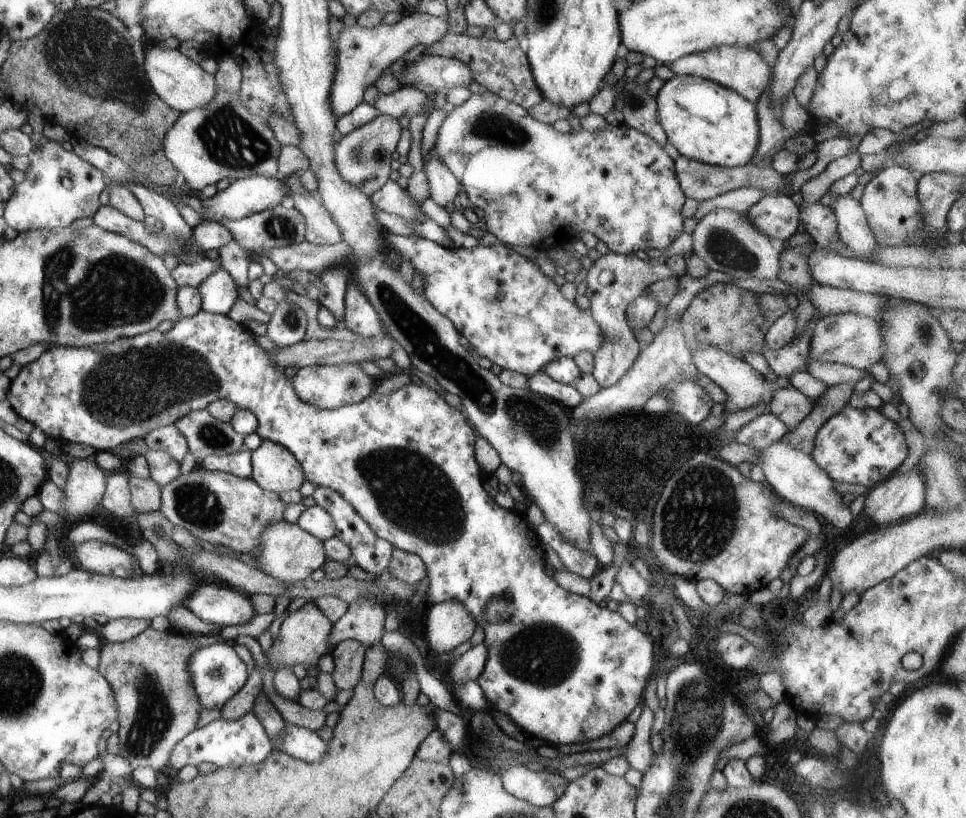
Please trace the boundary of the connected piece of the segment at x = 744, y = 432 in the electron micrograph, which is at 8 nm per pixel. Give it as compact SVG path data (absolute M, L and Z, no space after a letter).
M761 414L741 427L734 441L760 451L780 441L788 431L786 423L775 414Z

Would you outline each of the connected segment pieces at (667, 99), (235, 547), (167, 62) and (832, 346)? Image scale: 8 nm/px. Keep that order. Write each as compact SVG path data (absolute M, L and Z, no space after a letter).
M674 75L663 81L658 94L657 119L667 136L667 142L686 158L712 166L739 167L750 163L759 143L759 124L756 107L736 91L711 80L686 75Z
M197 466L189 474L180 474L161 487L159 510L174 526L186 528L198 540L254 557L263 531L268 525L285 521L287 507L278 493L264 490L252 476L239 477L234 473L209 471Z
M148 42L145 48L145 72L155 92L180 114L207 107L217 96L215 76L204 71L196 61L176 50L164 50L161 44Z
M852 313L823 316L816 323L809 345L809 356L821 363L838 363L868 370L883 357L883 329L876 319Z

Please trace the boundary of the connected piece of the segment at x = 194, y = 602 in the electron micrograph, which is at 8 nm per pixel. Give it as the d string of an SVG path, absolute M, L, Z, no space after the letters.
M208 582L202 585L197 591L183 602L191 613L194 613L200 620L207 623L224 624L226 626L247 623L255 614L250 597L242 596L238 590L218 586Z

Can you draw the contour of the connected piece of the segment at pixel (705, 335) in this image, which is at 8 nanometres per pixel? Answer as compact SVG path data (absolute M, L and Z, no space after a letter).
M715 283L692 297L690 305L685 309L679 322L687 347L691 352L694 353L701 345L712 345L740 360L743 360L746 352L762 354L762 347L766 343L764 336L774 322L763 313L757 294L732 283Z

